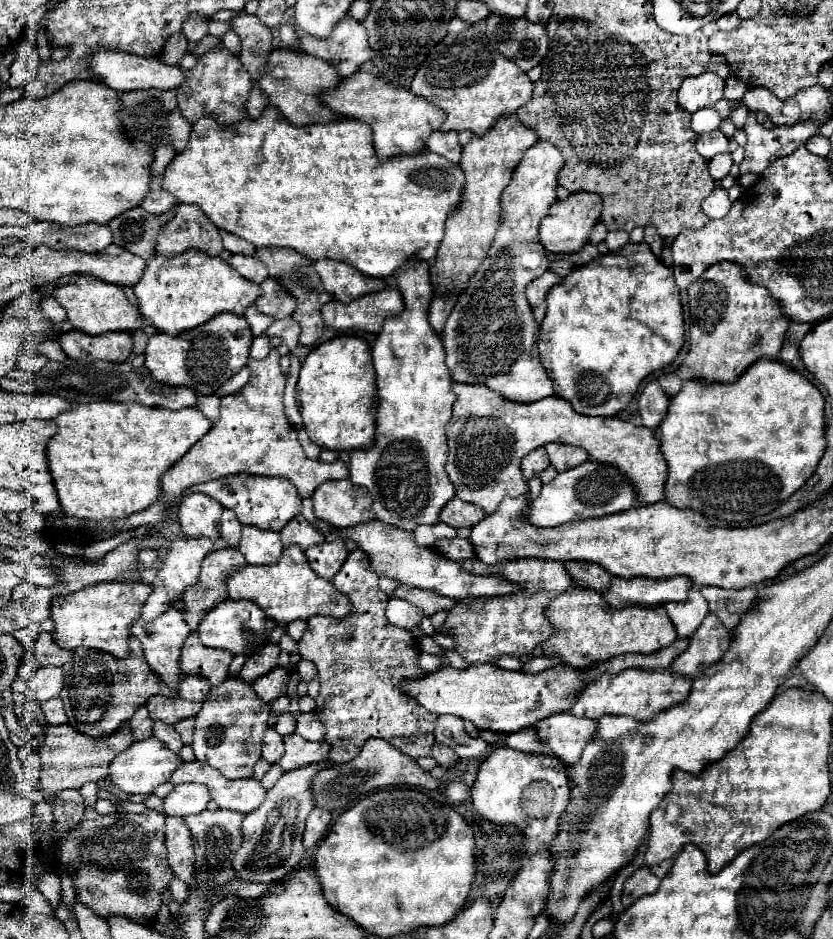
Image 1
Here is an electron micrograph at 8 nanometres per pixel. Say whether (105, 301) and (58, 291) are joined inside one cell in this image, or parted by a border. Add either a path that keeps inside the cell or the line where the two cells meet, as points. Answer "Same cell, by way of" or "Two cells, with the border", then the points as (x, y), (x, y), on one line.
Same cell, by way of (82, 295)

